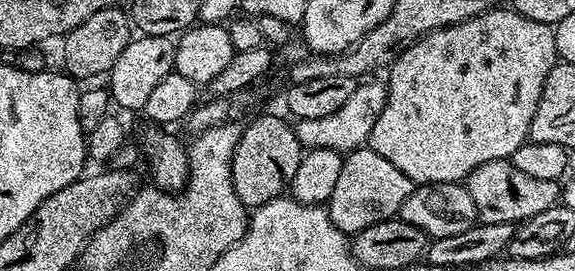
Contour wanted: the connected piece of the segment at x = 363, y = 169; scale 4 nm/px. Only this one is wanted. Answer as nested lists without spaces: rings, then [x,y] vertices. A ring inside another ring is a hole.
[[[369,146],[349,151],[343,159],[336,188],[328,203],[332,224],[347,236],[359,234],[372,224],[380,224],[395,217],[404,200],[408,200],[408,196],[414,191],[415,185],[413,180],[404,176],[404,172],[393,167],[384,156],[380,156]]]

